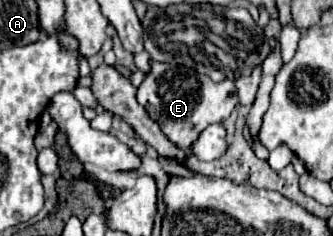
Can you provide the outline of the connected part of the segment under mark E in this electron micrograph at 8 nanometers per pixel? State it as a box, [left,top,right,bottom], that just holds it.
[136,61,238,149]

